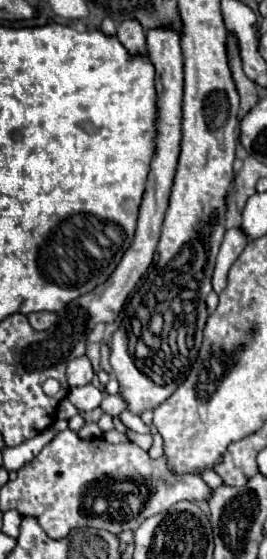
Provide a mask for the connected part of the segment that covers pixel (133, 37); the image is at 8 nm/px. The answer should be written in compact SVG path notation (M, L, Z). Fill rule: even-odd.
M123 20L117 26L117 38L131 54L143 54L147 50L145 30L141 28L139 20Z

